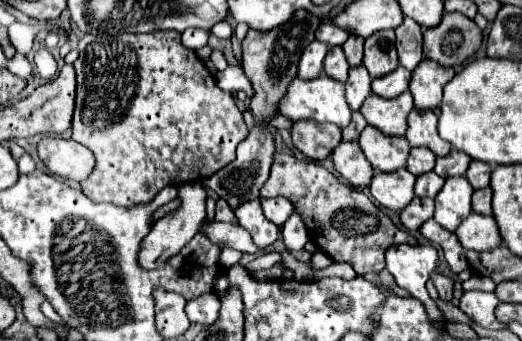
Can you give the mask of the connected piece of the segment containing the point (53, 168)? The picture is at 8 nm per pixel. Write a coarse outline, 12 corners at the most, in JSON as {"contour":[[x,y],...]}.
{"contour":[[61,137],[39,141],[39,159],[53,175],[87,179],[95,155]]}

